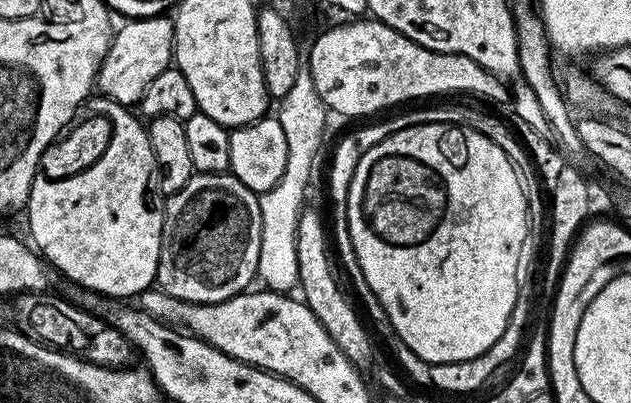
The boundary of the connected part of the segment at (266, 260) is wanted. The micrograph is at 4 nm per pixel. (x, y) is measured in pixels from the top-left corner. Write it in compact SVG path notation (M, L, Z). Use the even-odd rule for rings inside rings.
M302 52L298 58L298 74L296 76L296 80L292 85L292 88L288 92L288 94L284 95L283 98L280 99L278 106L280 106L278 112L276 112L276 118L280 122L280 126L283 127L284 138L287 139L288 145L288 161L285 162L285 170L284 174L281 176L280 182L276 184L272 188L272 190L268 192L261 193L259 195L259 204L261 206L261 244L260 244L260 261L257 263L258 275L257 277L260 280L264 280L264 284L272 291L287 293L293 291L297 287L298 282L298 272L299 272L299 260L296 258L296 244L295 244L295 234L298 229L299 222L299 214L302 213L303 208L305 207L306 201L304 201L304 196L306 194L306 186L310 180L310 176L312 174L312 168L314 166L314 160L316 158L316 152L319 150L322 144L322 136L324 134L324 128L326 126L326 116L328 117L328 109L324 104L323 100L320 98L318 93L316 92L315 83L312 82L312 74L311 74L311 62L309 53Z

